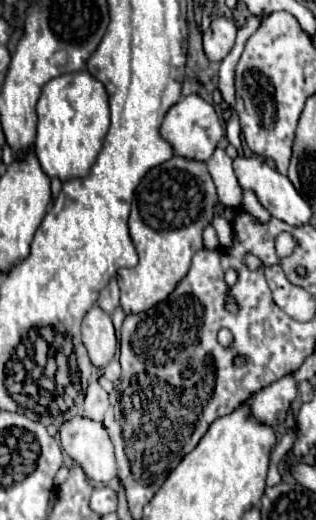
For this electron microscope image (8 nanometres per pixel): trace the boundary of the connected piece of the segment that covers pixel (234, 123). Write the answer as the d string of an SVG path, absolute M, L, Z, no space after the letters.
M234 110L230 112L230 118L228 118L228 122L226 122L226 136L228 136L230 144L236 146L236 148L238 148L238 154L242 156L242 146L240 146L240 122L238 122Z

